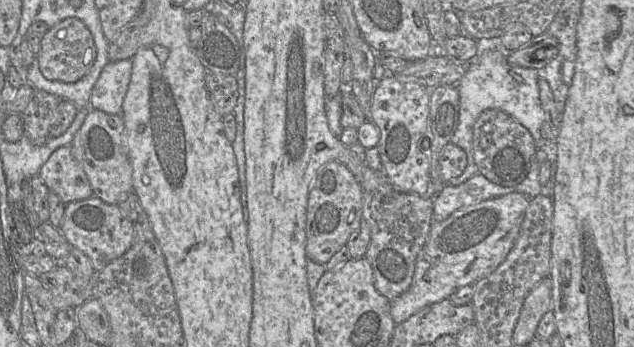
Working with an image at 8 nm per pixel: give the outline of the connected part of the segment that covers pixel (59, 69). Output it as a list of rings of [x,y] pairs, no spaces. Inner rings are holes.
[[[71,17],[50,27],[41,40],[41,49],[37,56],[43,76],[48,80],[75,83],[91,69],[96,58],[93,36],[85,24],[78,18]]]

